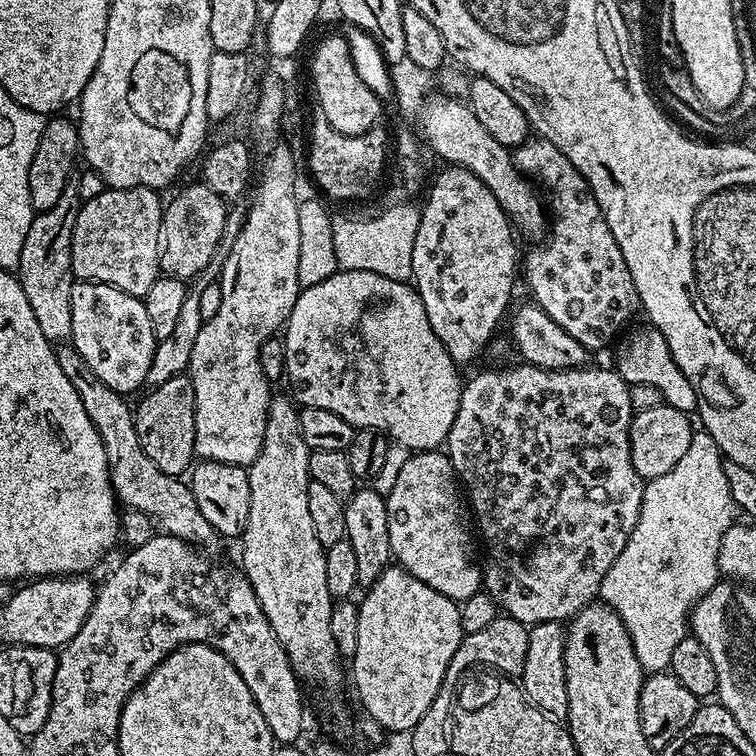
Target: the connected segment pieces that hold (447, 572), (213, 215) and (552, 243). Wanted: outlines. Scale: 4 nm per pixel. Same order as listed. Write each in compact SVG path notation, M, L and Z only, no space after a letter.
M428 449L409 455L385 500L391 552L402 568L457 602L481 591L483 571L474 558L474 534L468 531L470 514L447 453Z
M196 182L196 184L186 185L169 204L167 201L163 205L163 210L164 220L160 224L161 273L165 276L177 276L185 282L191 281L199 276L200 271L214 258L218 250L218 242L222 238L222 230L226 226L226 218L230 211L229 205L218 194L214 194L210 186L206 186L203 182Z
M529 138L525 144L519 144L514 149L514 159L516 167L525 176L536 182L544 180L543 187L552 191L557 208L556 221L550 224L550 235L540 242L545 244L530 249L528 257L522 260L522 280L532 291L531 299L543 312L550 314L550 318L558 322L574 342L582 342L584 348L595 350L612 344L625 331L624 323L638 312L638 297L634 278L630 278L630 266L626 266L626 258L622 258L622 250L618 250L618 242L614 242L614 234L610 234L610 226L606 226L606 218L586 178L572 165L570 158L558 150L558 146L543 138Z

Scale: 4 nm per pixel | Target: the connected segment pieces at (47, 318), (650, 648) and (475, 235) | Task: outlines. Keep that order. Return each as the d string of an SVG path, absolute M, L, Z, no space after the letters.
M69 182L62 190L62 198L50 210L33 215L26 242L22 242L18 279L22 290L26 290L34 318L38 318L38 326L42 326L42 334L53 342L67 341L72 335L72 235L81 203L75 183Z
M693 432L690 438L690 446L686 449L686 454L682 454L682 459L669 472L662 474L662 478L654 478L645 483L638 526L634 526L634 534L630 534L630 542L626 542L622 554L618 554L618 558L614 558L614 566L610 566L610 570L606 570L606 578L602 578L599 599L610 605L618 614L618 618L622 618L622 622L630 634L630 642L634 642L634 654L638 654L638 662L644 667L645 673L655 674L670 669L670 658L674 655L678 642L682 642L682 638L689 635L689 616L692 613L692 608L721 579L718 550L722 546L722 538L726 534L726 530L734 522L734 516L732 516L734 505L730 498L730 482L726 482L724 462L724 457L720 455L718 442L714 442L714 438L710 438L708 432Z
M444 166L441 169L420 208L418 234L414 234L412 280L416 293L422 298L426 318L430 318L434 334L438 334L438 342L446 346L454 363L465 366L471 360L478 359L480 351L491 345L504 311L505 316L509 311L512 283L518 280L517 237L507 214L502 206L498 206L498 198L490 194L482 178L470 174L470 170L465 168Z

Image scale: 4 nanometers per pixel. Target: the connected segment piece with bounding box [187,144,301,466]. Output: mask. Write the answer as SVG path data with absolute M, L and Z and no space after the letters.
M272 144L264 152L264 157L258 160L258 175L254 180L254 192L256 197L252 200L252 205L247 205L244 225L238 234L238 238L232 244L230 254L224 263L224 269L220 271L219 286L222 290L222 306L218 306L218 314L214 318L204 321L202 330L198 330L198 338L194 341L194 351L190 353L187 375L192 378L194 386L194 402L196 403L196 456L200 460L213 460L214 462L226 462L227 464L239 464L247 466L258 458L258 450L262 450L262 442L266 434L266 418L268 417L268 404L271 402L273 393L268 392L270 381L262 374L260 365L260 347L262 342L266 342L274 335L277 335L288 323L290 310L294 310L294 302L300 293L300 283L298 282L298 196L296 192L296 160L292 157L292 152L284 144Z

